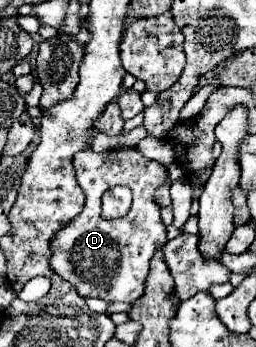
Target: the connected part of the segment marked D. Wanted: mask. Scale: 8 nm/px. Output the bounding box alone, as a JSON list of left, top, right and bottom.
[49,147,167,303]

